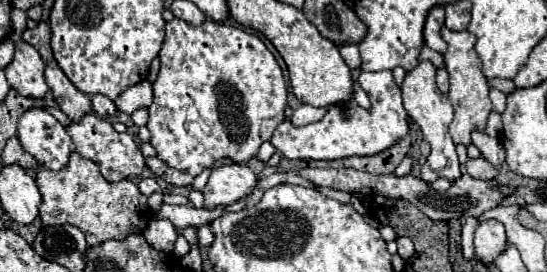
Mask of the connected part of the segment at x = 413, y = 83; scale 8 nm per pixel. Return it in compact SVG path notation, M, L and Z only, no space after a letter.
M420 61L414 69L410 69L404 77L402 83L402 99L404 99L404 109L408 111L408 115L412 115L412 121L422 129L424 139L430 143L432 151L426 159L426 163L422 165L422 179L432 183L438 177L446 177L450 181L460 177L460 163L458 163L458 155L456 155L456 145L450 139L448 127L452 123L454 111L452 111L452 103L450 99L436 87L436 67L432 61Z

